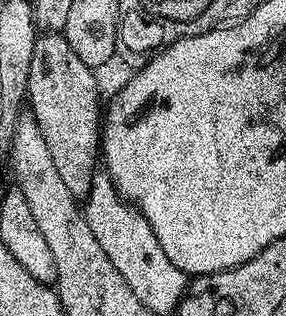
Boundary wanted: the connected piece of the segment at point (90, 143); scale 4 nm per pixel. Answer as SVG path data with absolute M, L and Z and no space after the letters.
M38 34L35 53L31 53L27 103L29 107L33 106L31 118L39 125L43 141L47 141L59 178L76 197L89 194L99 167L103 99L101 103L97 96L97 79L93 75L96 75L94 68L79 61L75 49L67 45L64 34Z

